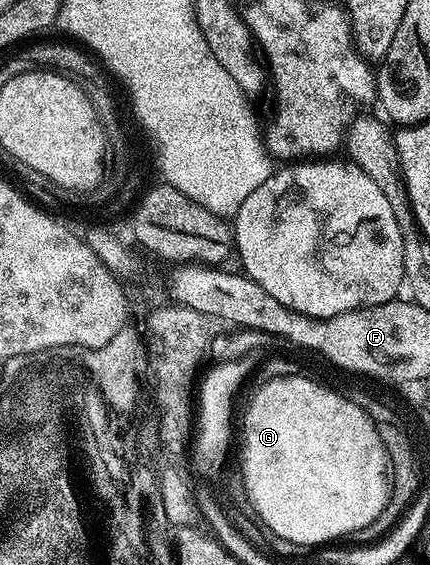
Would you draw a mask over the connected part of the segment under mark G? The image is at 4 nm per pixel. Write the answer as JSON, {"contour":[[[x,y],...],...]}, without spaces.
{"contour":[[[303,374],[293,376],[277,376],[264,379],[263,385],[251,396],[247,409],[243,412],[243,488],[247,491],[247,500],[251,508],[263,519],[263,524],[275,536],[288,540],[291,544],[327,544],[330,540],[339,542],[342,538],[350,537],[351,532],[361,530],[373,522],[381,510],[385,509],[391,494],[389,479],[389,461],[385,446],[379,437],[379,430],[369,413],[355,405],[334,387],[326,388],[315,380]]]}

